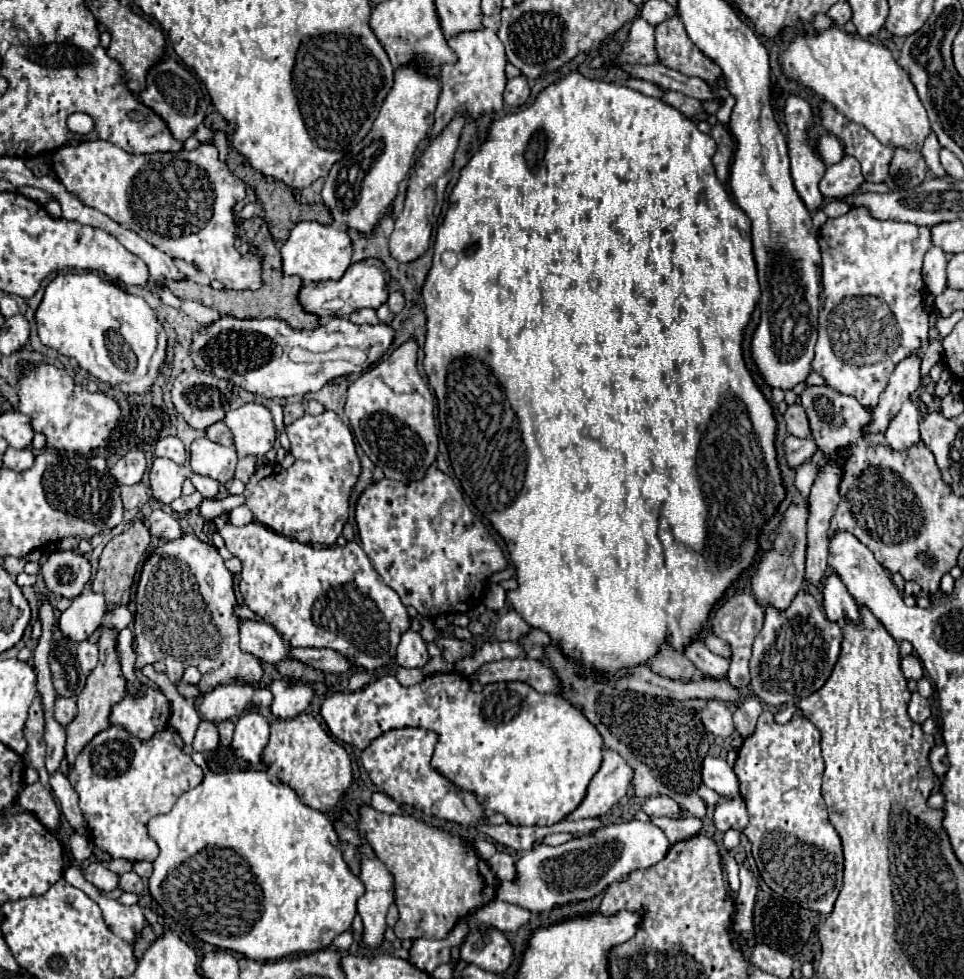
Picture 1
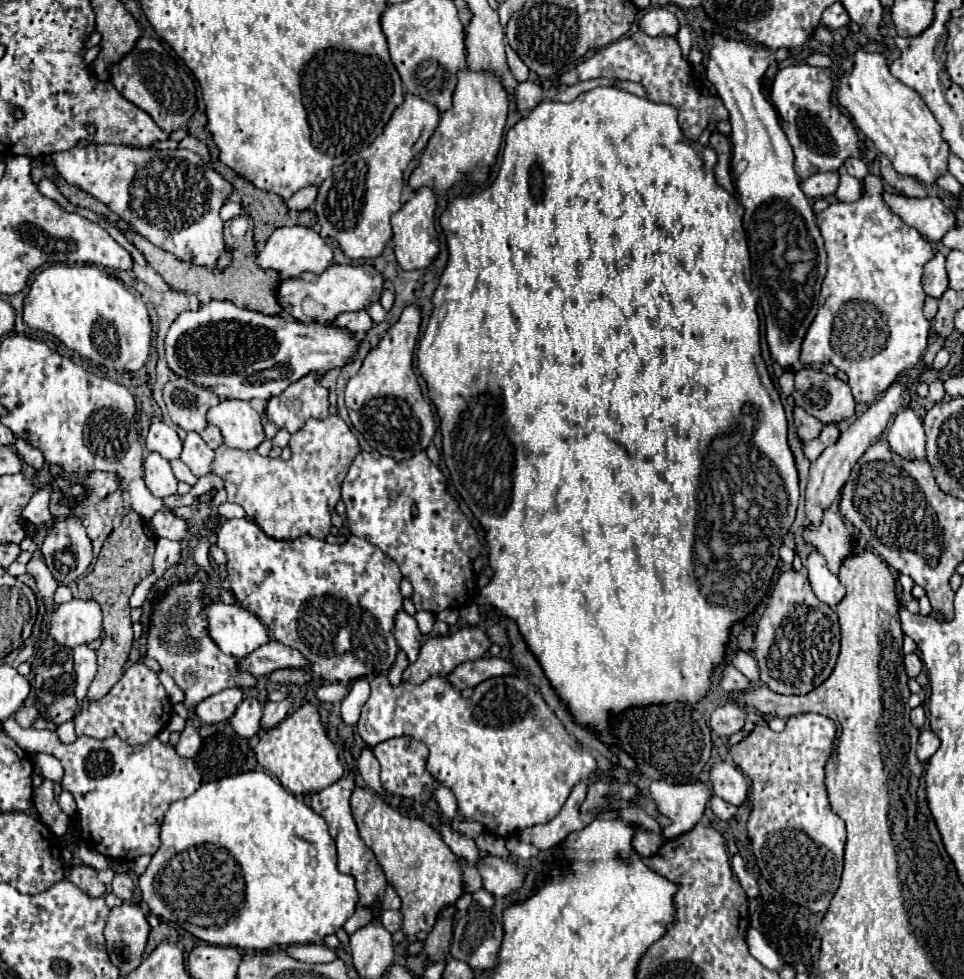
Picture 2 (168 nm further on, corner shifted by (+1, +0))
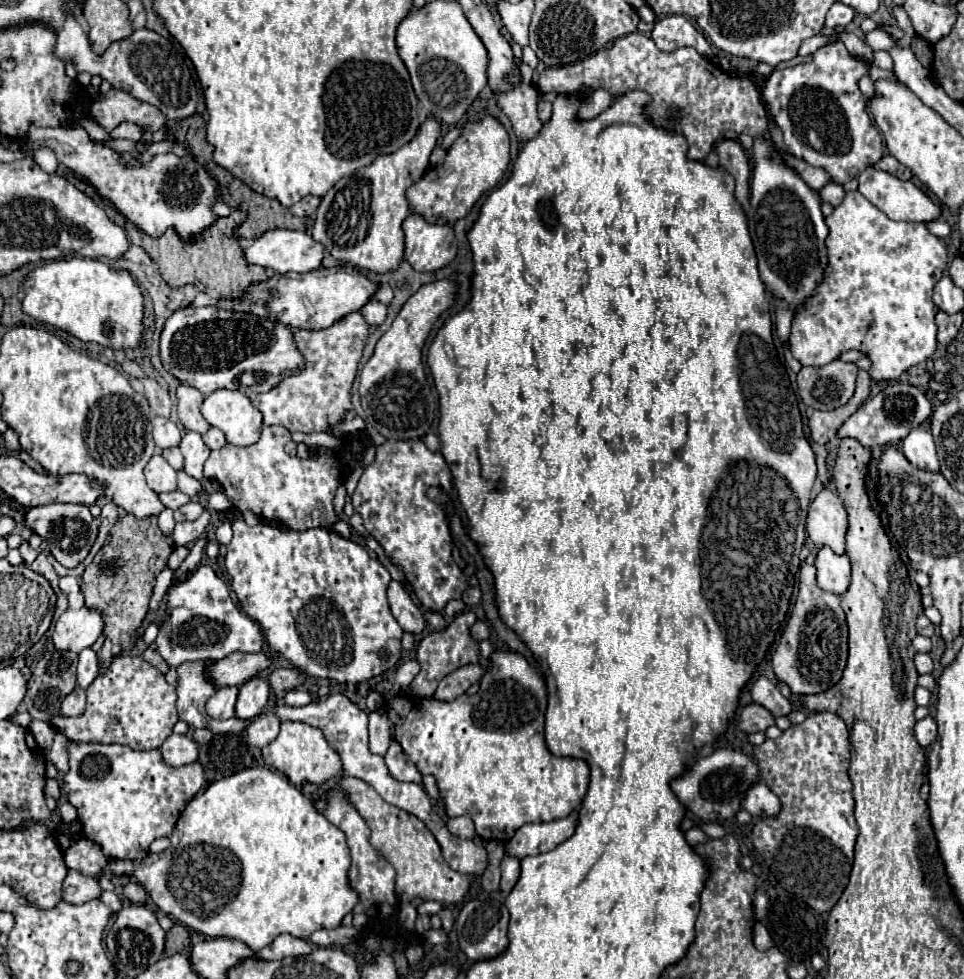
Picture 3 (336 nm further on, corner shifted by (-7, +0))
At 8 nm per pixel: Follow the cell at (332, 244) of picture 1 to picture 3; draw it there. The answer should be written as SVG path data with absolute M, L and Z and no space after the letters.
M273 229L265 231L261 237L257 237L253 243L247 243L243 247L243 255L247 263L255 263L267 269L273 269L275 273L307 273L321 265L323 259L323 245L313 241L311 235L303 231L291 231L291 229Z

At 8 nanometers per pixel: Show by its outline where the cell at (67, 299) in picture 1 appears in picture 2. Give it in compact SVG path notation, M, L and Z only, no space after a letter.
M53 265L43 269L25 297L23 319L31 329L57 337L105 369L139 371L151 351L151 319L141 295L97 265Z

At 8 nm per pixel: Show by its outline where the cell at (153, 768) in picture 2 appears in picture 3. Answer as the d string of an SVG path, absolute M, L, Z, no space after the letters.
M69 745L69 771L63 779L61 793L77 809L77 817L83 823L87 839L101 845L109 861L119 859L143 859L149 853L149 845L157 837L169 837L187 801L203 785L203 767L195 761L183 767L169 767L161 761L161 751L135 751L125 745Z

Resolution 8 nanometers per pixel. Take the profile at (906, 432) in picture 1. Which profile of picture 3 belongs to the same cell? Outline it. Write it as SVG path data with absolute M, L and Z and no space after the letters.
M921 425L921 429L913 429L913 433L907 435L905 441L901 441L901 451L907 457L907 461L917 469L939 471L935 443L927 425Z

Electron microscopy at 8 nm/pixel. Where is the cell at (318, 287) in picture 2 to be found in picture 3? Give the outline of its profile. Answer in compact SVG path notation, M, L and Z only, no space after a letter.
M337 265L331 269L315 269L303 275L273 273L267 277L267 281L251 283L241 299L217 299L213 305L227 311L253 313L259 319L271 319L293 329L327 329L341 317L359 311L375 291L377 283L363 277L357 269L351 265Z

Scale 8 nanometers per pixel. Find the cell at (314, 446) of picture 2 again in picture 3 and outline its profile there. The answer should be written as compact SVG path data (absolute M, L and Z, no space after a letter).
M279 425L263 427L257 443L249 447L225 445L211 451L203 467L203 477L221 483L225 495L239 511L253 511L259 517L295 529L305 531L313 527L331 527L335 523L333 497L343 479L345 457L341 451L317 451L313 457L299 459L285 453L289 433Z

